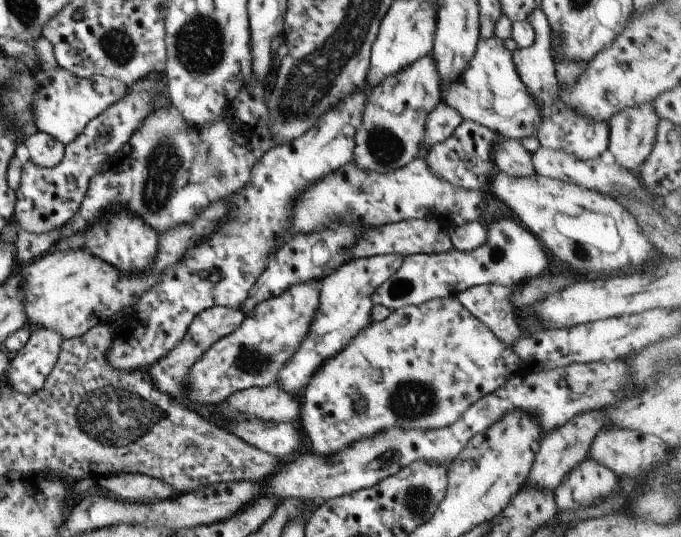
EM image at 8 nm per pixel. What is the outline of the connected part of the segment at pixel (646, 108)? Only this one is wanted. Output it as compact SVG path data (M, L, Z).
M644 102L644 104L638 104L638 106L624 108L624 110L616 112L608 120L608 149L612 152L618 166L633 174L638 173L640 166L646 162L648 154L652 152L654 147L658 122L660 122L660 116L654 112L654 104L652 102Z

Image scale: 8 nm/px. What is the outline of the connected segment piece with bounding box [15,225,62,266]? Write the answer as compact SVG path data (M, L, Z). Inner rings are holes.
M16 225L16 230L18 232L18 240L15 242L16 262L19 266L51 251L62 235L62 227L54 228L52 232L42 232L40 234L32 234L21 229L18 225Z

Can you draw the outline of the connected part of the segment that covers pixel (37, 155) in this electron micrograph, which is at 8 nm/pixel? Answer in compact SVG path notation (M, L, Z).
M37 131L29 138L25 138L23 146L29 155L28 161L40 168L54 168L58 166L65 155L66 145L45 132Z

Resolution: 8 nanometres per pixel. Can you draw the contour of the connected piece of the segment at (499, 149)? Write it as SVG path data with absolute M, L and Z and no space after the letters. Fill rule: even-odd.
M503 139L494 146L493 161L496 169L506 172L512 178L534 176L531 153L518 140Z

